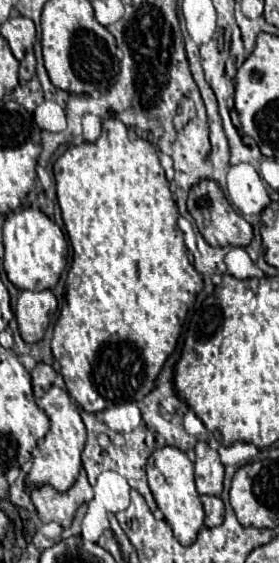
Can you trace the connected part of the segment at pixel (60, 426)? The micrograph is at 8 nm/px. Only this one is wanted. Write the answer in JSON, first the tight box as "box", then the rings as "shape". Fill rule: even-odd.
{"box":[26,385,86,491],"shape":[[[52,385],[50,391],[46,391],[46,395],[38,399],[38,405],[46,411],[46,415],[50,419],[50,431],[46,433],[44,441],[40,443],[42,455],[34,459],[34,465],[26,477],[26,485],[28,485],[28,489],[32,489],[34,485],[50,483],[58,491],[66,491],[76,481],[78,471],[82,467],[80,455],[84,449],[84,441],[86,441],[86,427],[78,415],[78,407],[72,401],[72,397],[68,395],[68,391],[64,391],[56,385]]]}

